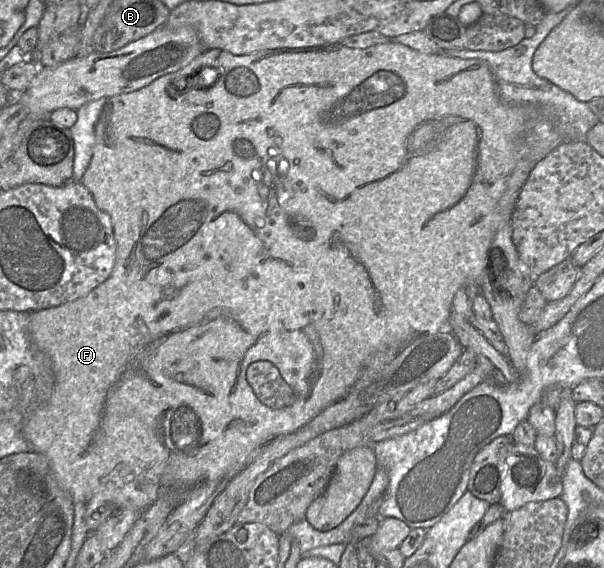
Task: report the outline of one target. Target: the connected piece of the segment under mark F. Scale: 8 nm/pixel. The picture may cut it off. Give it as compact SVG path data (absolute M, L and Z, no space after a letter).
M389 41L389 42L386 42L386 43L381 43L381 44L376 44L376 45L373 45L373 46L371 46L371 47L368 47L368 48L365 48L365 49L359 49L359 48L349 48L349 47L345 47L345 46L343 46L343 45L342 45L342 44L341 44L341 43L335 43L335 44L330 44L330 45L322 45L322 46L311 46L311 47L297 47L297 48L277 48L277 49L269 49L269 50L264 50L264 51L259 51L259 52L255 52L255 53L252 53L252 54L247 54L247 55L234 55L234 54L232 54L232 53L230 53L230 52L228 52L228 51L225 51L225 50L222 50L222 49L218 49L218 48L214 48L214 49L210 49L210 50L206 50L206 51L204 51L204 52L202 52L202 53L201 53L201 54L200 54L200 55L198 55L198 56L197 56L197 57L196 57L196 58L194 58L194 59L193 59L193 60L192 60L192 61L191 61L191 62L190 62L190 63L189 63L189 64L187 64L187 65L186 65L186 66L184 66L184 67L182 67L182 68L181 68L181 69L179 69L179 70L177 70L177 71L175 71L175 72L172 72L172 73L168 73L168 74L165 74L165 75L163 75L163 76L161 76L161 77L159 77L159 78L157 78L157 79L155 79L155 80L154 80L154 81L153 81L153 82L151 82L151 83L150 83L150 84L148 84L148 85L147 85L147 86L145 86L145 87L142 87L142 88L140 88L140 89L138 89L138 90L135 90L135 91L132 91L132 92L128 92L128 93L123 93L123 94L119 94L119 95L116 95L116 96L113 96L113 97L111 97L111 98L109 98L109 99L108 99L108 101L107 101L107 103L106 103L106 104L105 104L105 106L104 106L104 108L103 108L103 109L102 109L102 111L101 111L101 114L100 114L100 116L99 116L99 119L98 119L98 121L97 121L97 123L96 123L96 125L95 125L95 145L94 145L94 150L93 150L93 155L92 155L92 158L91 158L91 160L90 160L90 163L89 163L89 165L88 165L88 167L87 167L87 169L86 169L86 171L85 171L85 173L84 173L84 175L83 175L83 177L82 177L82 180L81 180L81 183L82 183L82 185L84 185L84 186L85 186L85 187L86 187L86 188L87 188L87 189L88 189L88 190L89 190L89 191L90 191L90 193L91 193L91 195L92 195L92 197L93 197L93 199L94 199L94 201L95 201L95 204L96 204L96 206L97 206L97 207L98 207L98 208L99 208L99 209L100 209L100 210L102 210L102 211L104 211L104 212L106 212L106 213L107 213L107 214L108 214L108 215L109 215L109 216L110 216L110 217L111 217L111 219L112 219L112 224L113 224L113 233L114 233L114 238L115 238L115 241L116 241L116 261L115 261L115 265L114 265L114 267L113 267L113 270L112 270L112 272L111 272L111 274L110 274L110 276L109 276L109 277L108 277L108 278L107 278L107 279L106 279L106 280L105 280L105 281L103 281L103 282L102 282L102 283L100 283L100 284L99 284L99 285L97 285L97 286L96 286L96 287L95 287L95 288L93 288L93 289L92 289L92 290L91 290L91 291L90 291L90 292L89 292L89 293L87 293L87 294L86 294L86 295L84 295L84 296L82 296L82 297L80 297L80 298L77 298L77 299L75 299L75 300L73 300L73 301L69 301L69 302L65 302L65 303L63 303L63 304L60 304L60 305L58 305L58 306L53 306L53 307L51 307L51 308L47 308L47 309L43 309L43 310L36 310L36 311L34 311L34 312L30 312L30 315L29 315L29 322L28 322L28 332L29 332L29 335L30 335L30 338L31 338L31 341L32 341L32 343L33 343L33 344L34 344L34 346L35 346L35 347L36 347L36 348L37 348L37 349L38 349L38 350L39 350L39 351L41 351L41 352L42 352L42 353L43 353L43 354L44 354L44 355L45 355L45 356L46 356L46 357L47 357L47 359L48 359L48 361L49 361L49 363L50 363L50 366L51 366L51 369L52 369L52 372L53 372L53 389L52 389L52 393L51 393L51 395L50 395L50 397L49 397L49 399L48 399L48 401L47 401L47 402L45 402L45 403L44 403L44 404L43 404L43 405L39 405L39 406L38 406L38 407L37 407L37 408L36 408L36 409L34 409L34 410L33 410L33 411L31 411L31 412L30 412L30 415L29 415L29 416L28 416L28 417L27 417L27 418L26 418L26 419L25 419L25 423L24 423L24 425L23 425L23 430L22 430L22 431L23 431L23 436L24 436L24 437L25 437L25 439L26 439L26 440L27 440L27 441L28 441L28 442L29 442L29 444L30 444L30 445L31 445L31 448L32 448L32 450L33 450L33 451L36 451L36 452L39 452L39 453L41 453L41 454L43 454L43 455L44 455L44 456L46 456L46 458L47 458L47 459L48 459L48 461L49 461L49 463L50 463L50 466L51 466L51 469L52 469L52 471L53 471L53 474L54 474L54 476L55 476L55 478L56 478L56 480L57 480L57 481L58 481L58 482L59 482L59 483L60 483L60 485L61 485L61 486L62 486L62 487L63 487L63 488L64 488L64 489L65 489L65 490L66 490L66 491L67 491L67 492L68 492L68 493L69 493L69 494L70 494L70 496L71 496L71 498L72 498L72 499L73 499L73 501L85 501L85 502L87 502L87 501L88 501L88 500L89 500L89 499L91 499L91 497L92 497L92 496L94 496L94 495L95 495L95 494L103 494L103 495L104 495L104 496L105 496L105 497L106 497L106 498L107 498L107 499L108 499L108 500L110 500L110 501L111 501L111 502L113 502L113 503L114 503L114 504L116 504L116 505L117 505L117 506L118 506L118 509L132 509L132 510L137 510L137 511L144 511L144 510L146 510L146 509L147 509L147 508L149 508L149 507L150 507L150 506L151 506L151 505L153 505L153 504L154 504L154 503L155 503L155 502L156 502L156 501L157 501L157 500L158 500L158 498L159 498L159 497L160 497L160 496L161 496L161 495L163 495L163 494L174 494L174 495L175 495L175 496L176 496L176 499L177 499L177 505L178 505L178 504L179 504L179 503L180 503L180 502L181 502L181 501L182 501L182 500L183 500L183 499L184 499L184 498L185 498L185 496L186 496L186 495L187 495L187 494L188 494L188 493L190 493L190 492L191 492L191 491L192 491L192 490L193 490L193 489L195 489L195 488L196 488L196 487L198 487L198 486L200 486L200 485L202 485L202 484L204 484L204 483L208 483L208 482L214 482L214 481L223 481L223 480L230 480L230 479L232 479L232 478L233 478L233 477L235 477L235 476L236 476L236 475L238 475L238 474L239 474L239 473L240 473L240 472L241 472L241 471L242 471L242 470L243 470L243 469L244 469L244 468L245 468L245 467L246 467L246 466L247 466L247 465L248 465L248 464L249 464L249 463L250 463L250 462L252 462L252 461L253 461L253 460L254 460L254 458L255 458L255 457L256 457L256 456L257 456L257 455L258 455L258 454L257 454L257 451L258 451L258 450L259 450L259 449L260 449L260 448L262 448L262 447L263 447L263 446L264 446L264 445L265 445L265 444L267 444L267 443L268 443L268 442L270 442L270 441L272 441L272 440L273 440L273 439L274 439L274 438L276 438L276 437L278 437L278 436L280 436L280 435L285 435L285 434L288 434L288 433L291 433L291 432L293 432L293 431L295 431L295 430L297 430L297 429L299 429L299 428L300 428L300 427L302 427L302 426L304 426L304 425L306 425L306 424L307 424L307 423L309 423L309 422L310 422L310 421L311 421L311 420L312 420L312 419L314 419L314 418L315 418L315 417L316 417L316 416L318 416L318 415L319 415L319 414L320 414L320 413L321 413L321 412L322 412L322 411L323 411L323 410L324 410L324 409L326 409L326 408L327 408L327 407L329 407L329 406L331 406L331 405L332 405L332 404L334 404L334 403L336 403L336 402L337 402L337 401L339 401L339 400L341 400L341 399L342 399L342 398L344 398L344 397L345 397L345 396L346 396L346 395L347 395L347 393L348 393L348 392L349 392L349 391L350 391L350 390L351 390L351 389L352 389L352 388L353 388L353 386L354 386L354 385L355 385L355 384L356 384L356 382L357 382L357 381L358 381L358 378L359 378L359 376L360 376L360 373L361 373L361 371L362 371L362 370L363 370L363 368L364 368L364 365L365 365L365 361L366 361L366 360L367 360L367 359L368 359L368 358L369 358L369 357L370 357L370 356L371 356L371 355L373 355L373 354L374 354L374 353L377 353L377 352L399 352L399 351L400 351L400 350L402 350L402 349L403 349L403 348L404 348L404 347L406 347L406 346L407 346L407 345L408 345L408 344L410 344L410 343L411 343L411 342L412 342L412 341L413 341L413 340L415 340L415 339L416 339L416 338L418 338L418 337L420 337L420 336L422 336L422 335L425 335L425 334L434 334L434 333L438 333L438 332L443 332L443 331L445 331L445 329L449 329L449 321L450 321L450 317L451 317L451 314L452 314L452 302L453 302L453 298L454 298L454 296L455 296L455 294L456 294L456 292L457 292L457 291L458 291L458 290L459 290L459 289L460 289L460 288L461 288L461 287L463 287L463 286L466 286L466 285L470 285L470 284L477 284L477 285L479 285L479 286L480 286L480 292L481 292L481 281L482 281L482 275L483 275L483 273L484 273L484 271L485 271L485 268L486 268L486 266L487 266L487 262L488 262L488 253L489 253L489 249L490 249L490 247L491 247L491 244L492 244L492 241L493 241L493 238L494 238L494 236L495 236L495 234L496 234L496 232L497 232L497 231L498 231L498 229L499 229L499 228L500 228L500 226L502 226L502 225L503 225L503 224L504 224L504 223L505 223L505 222L506 222L506 221L508 221L508 220L509 220L509 221L511 221L511 217L512 217L512 214L513 214L513 212L514 212L514 209L515 209L515 206L516 206L516 202L517 202L517 199L518 199L518 196L519 196L519 194L518 194L518 192L511 192L511 190L510 190L510 189L508 189L508 187L507 187L507 183L508 183L508 179L509 179L509 176L510 176L510 175L511 175L511 173L512 173L512 171L513 171L513 170L514 170L514 168L515 168L515 167L516 167L516 165L517 165L517 163L518 163L518 162L519 162L519 161L520 161L520 160L528 160L528 161L531 161L531 162L532 162L532 163L534 163L534 165L536 165L536 164L537 164L537 163L538 163L538 162L539 162L539 161L541 161L541 160L542 160L542 159L543 159L543 158L545 158L545 157L546 157L546 156L547 156L547 155L548 155L548 154L549 154L549 153L550 153L550 152L551 152L551 151L552 151L552 150L553 150L553 149L555 149L555 148L556 148L556 147L557 147L557 146L559 146L559 145L560 145L560 144L561 144L561 143L563 143L563 142L565 142L565 141L574 141L574 140L584 140L584 141L585 141L585 136L584 136L584 137L577 137L577 129L576 129L576 127L575 127L575 125L574 125L574 124L575 124L575 122L576 122L576 121L577 121L577 120L573 120L573 119L569 119L569 118L568 118L568 117L567 117L567 116L566 116L566 115L564 115L564 114L563 114L563 112L562 112L562 111L559 111L559 110L557 110L557 109L556 109L556 108L553 108L553 107L550 107L550 106L539 106L539 105L530 105L530 104L513 104L513 103L507 103L507 102L505 102L505 101L504 101L504 100L503 100L503 99L502 99L502 98L501 98L501 96L500 96L500 95L499 95L499 93L498 93L498 91L497 91L497 87L496 87L496 83L495 83L495 79L494 79L494 76L493 76L493 73L492 73L492 71L491 71L491 69L490 69L490 67L489 67L489 65L488 65L488 64L487 64L487 63L486 63L486 62L485 62L485 61L482 61L482 60L479 60L479 59L461 59L461 58L454 58L454 57L448 57L448 56L445 56L445 55L440 55L440 54L425 54L425 53L421 53L421 52L418 52L418 51L416 51L416 50L414 50L414 49L412 49L412 48L410 48L410 47L408 47L408 46L406 46L406 45L403 45L403 44L400 44L400 43L395 43L395 42L391 42L391 41Z

